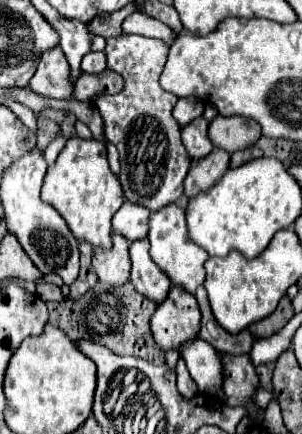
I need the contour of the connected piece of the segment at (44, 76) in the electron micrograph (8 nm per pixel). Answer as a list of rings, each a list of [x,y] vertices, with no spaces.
[[[51,47],[41,55],[39,67],[37,67],[29,87],[31,87],[31,91],[35,91],[43,97],[69,99],[73,95],[73,89],[69,83],[69,65],[59,47]]]

